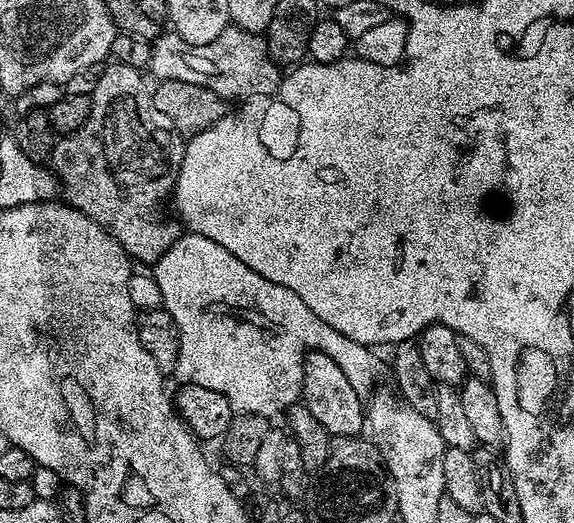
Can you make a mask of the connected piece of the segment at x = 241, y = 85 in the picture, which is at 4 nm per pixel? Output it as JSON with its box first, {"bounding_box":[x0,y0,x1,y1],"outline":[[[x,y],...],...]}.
{"bounding_box":[147,27,282,103],"outline":[[[230,27],[214,39],[214,43],[209,45],[195,45],[186,43],[175,31],[161,32],[155,41],[151,42],[150,63],[147,72],[156,76],[157,82],[161,81],[181,81],[182,83],[198,83],[205,85],[214,95],[223,97],[228,103],[243,103],[250,97],[269,98],[279,87],[282,80],[281,66],[273,61],[268,53],[268,42],[263,36],[255,33],[248,33],[245,29]]]}

